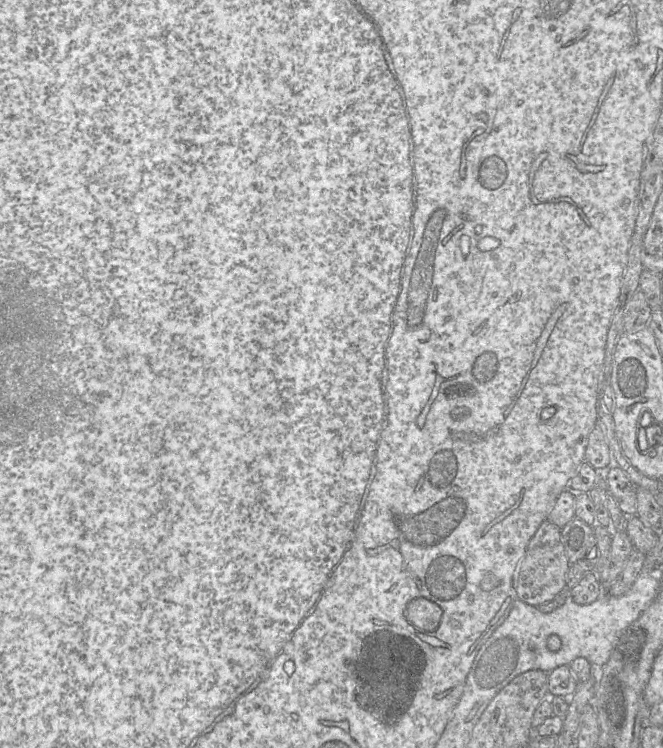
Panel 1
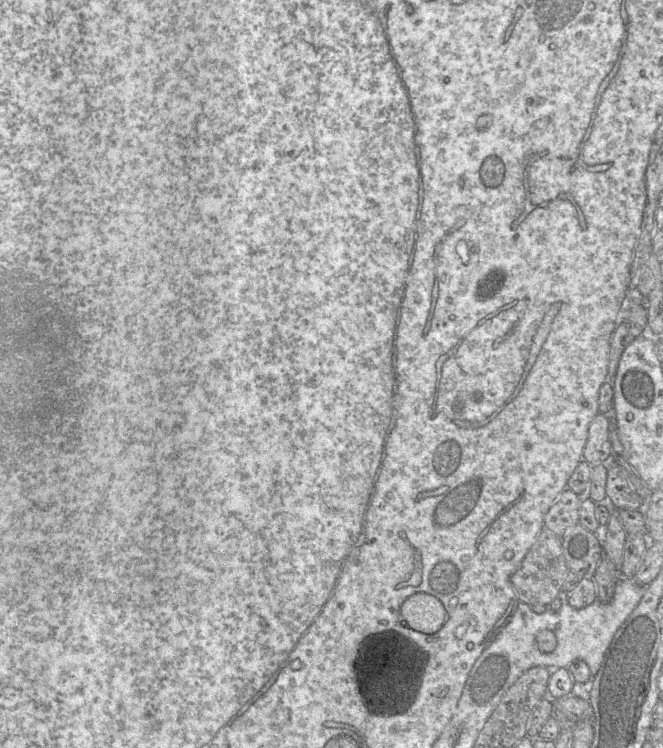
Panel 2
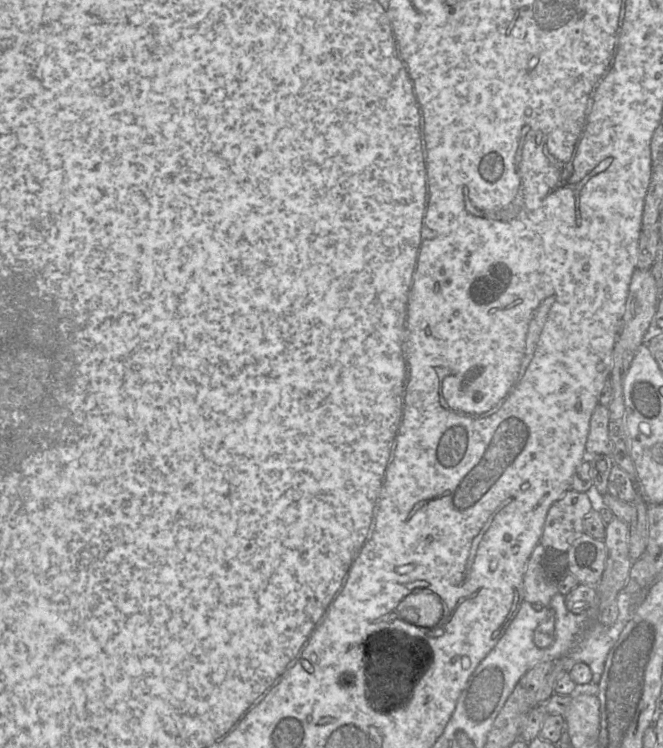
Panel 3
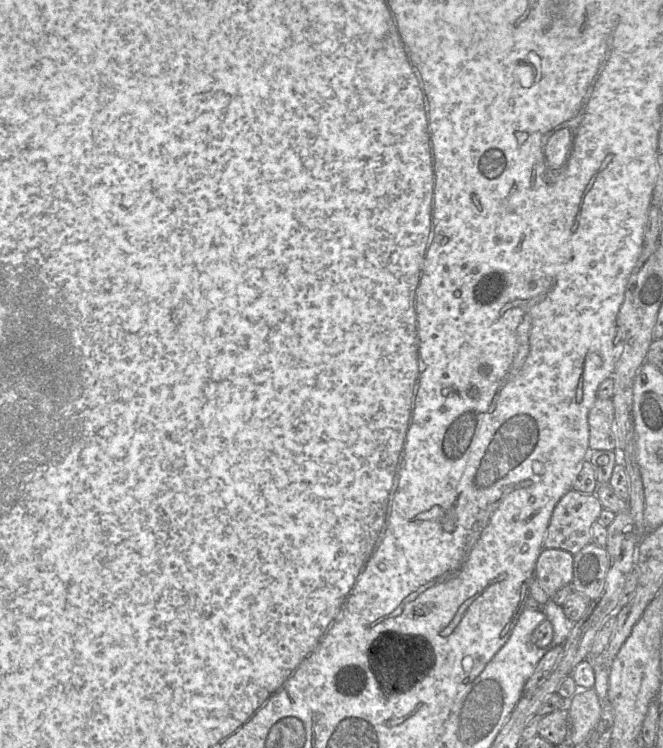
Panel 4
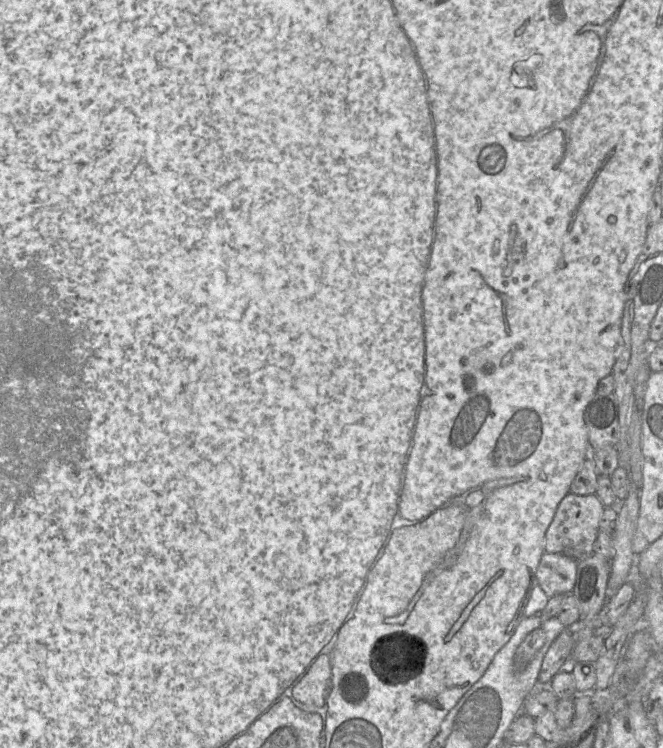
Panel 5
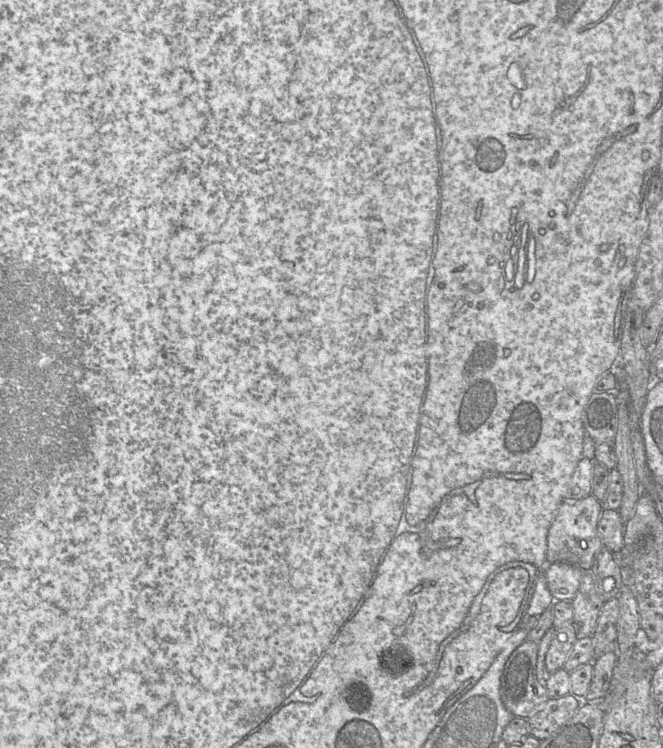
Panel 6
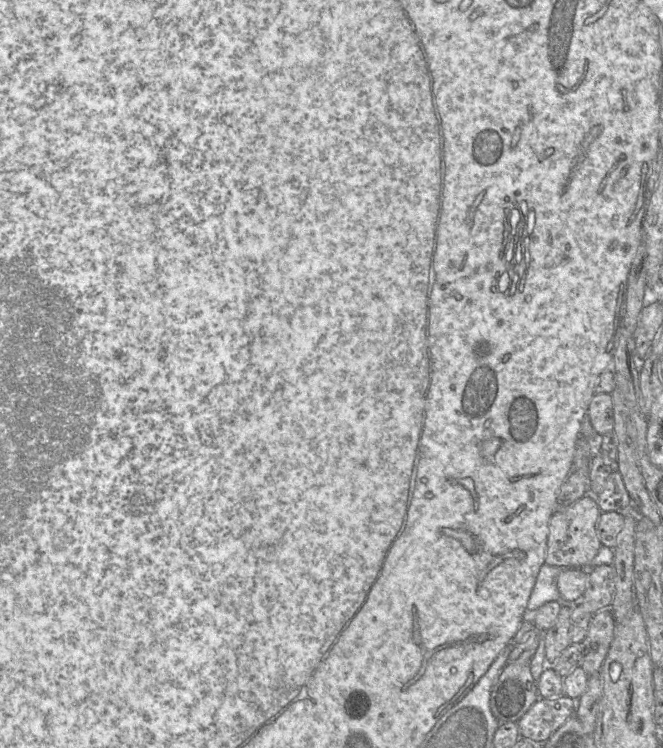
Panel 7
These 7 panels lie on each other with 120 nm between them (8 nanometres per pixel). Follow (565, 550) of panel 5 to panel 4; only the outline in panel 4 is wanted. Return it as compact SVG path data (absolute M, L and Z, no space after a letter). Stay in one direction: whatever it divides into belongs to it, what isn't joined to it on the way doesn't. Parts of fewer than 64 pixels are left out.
M571 489L553 509L543 547L562 549L575 555L591 542L591 527L598 520L602 509L603 506L596 494L581 494Z

